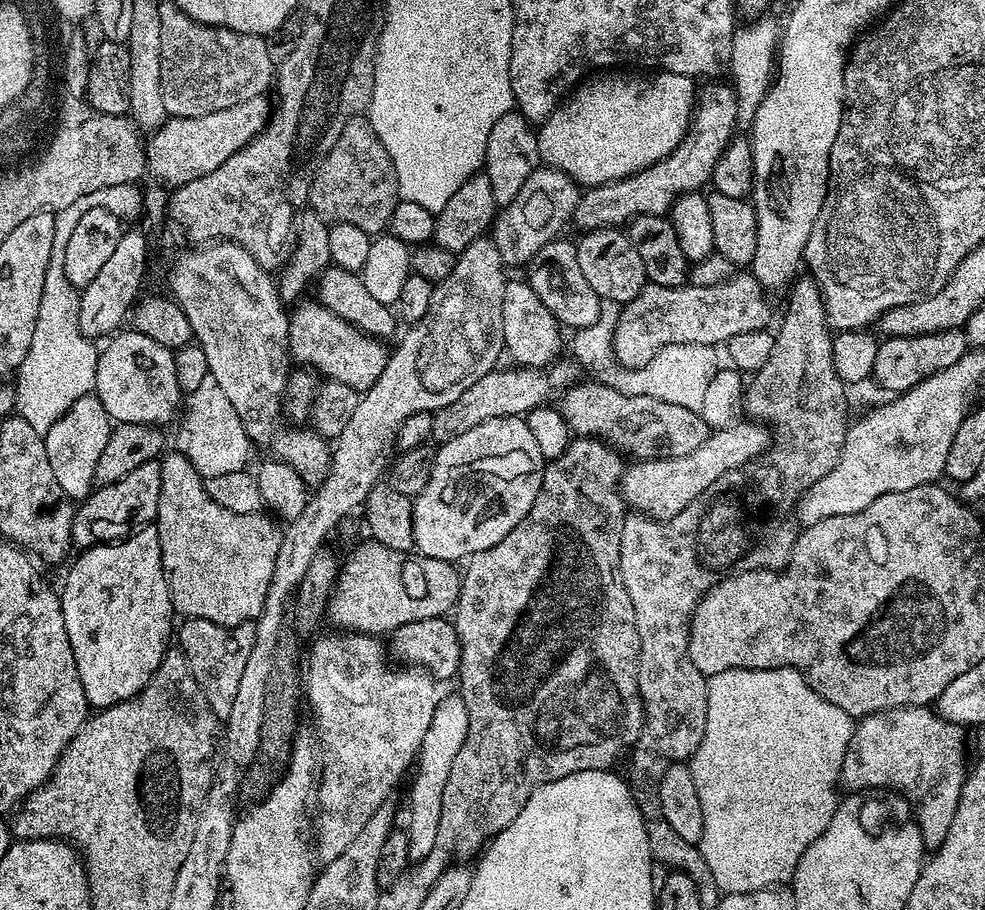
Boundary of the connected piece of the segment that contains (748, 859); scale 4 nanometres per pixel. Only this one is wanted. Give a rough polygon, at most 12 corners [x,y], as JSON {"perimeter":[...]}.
{"perimeter":[[797,668],[707,677],[690,759],[724,894],[791,881],[853,717]]}

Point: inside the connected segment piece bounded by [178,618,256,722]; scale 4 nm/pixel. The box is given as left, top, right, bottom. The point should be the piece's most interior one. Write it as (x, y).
(217, 655)

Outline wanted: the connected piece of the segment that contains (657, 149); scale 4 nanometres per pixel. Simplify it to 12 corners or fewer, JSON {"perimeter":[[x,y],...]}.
{"perimeter":[[600,70],[543,120],[547,167],[581,186],[680,145],[697,81]]}

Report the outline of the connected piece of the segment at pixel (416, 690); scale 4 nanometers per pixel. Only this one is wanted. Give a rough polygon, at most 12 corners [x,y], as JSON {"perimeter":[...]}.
{"perimeter":[[377,637],[306,652],[318,856],[413,767],[437,681]]}

